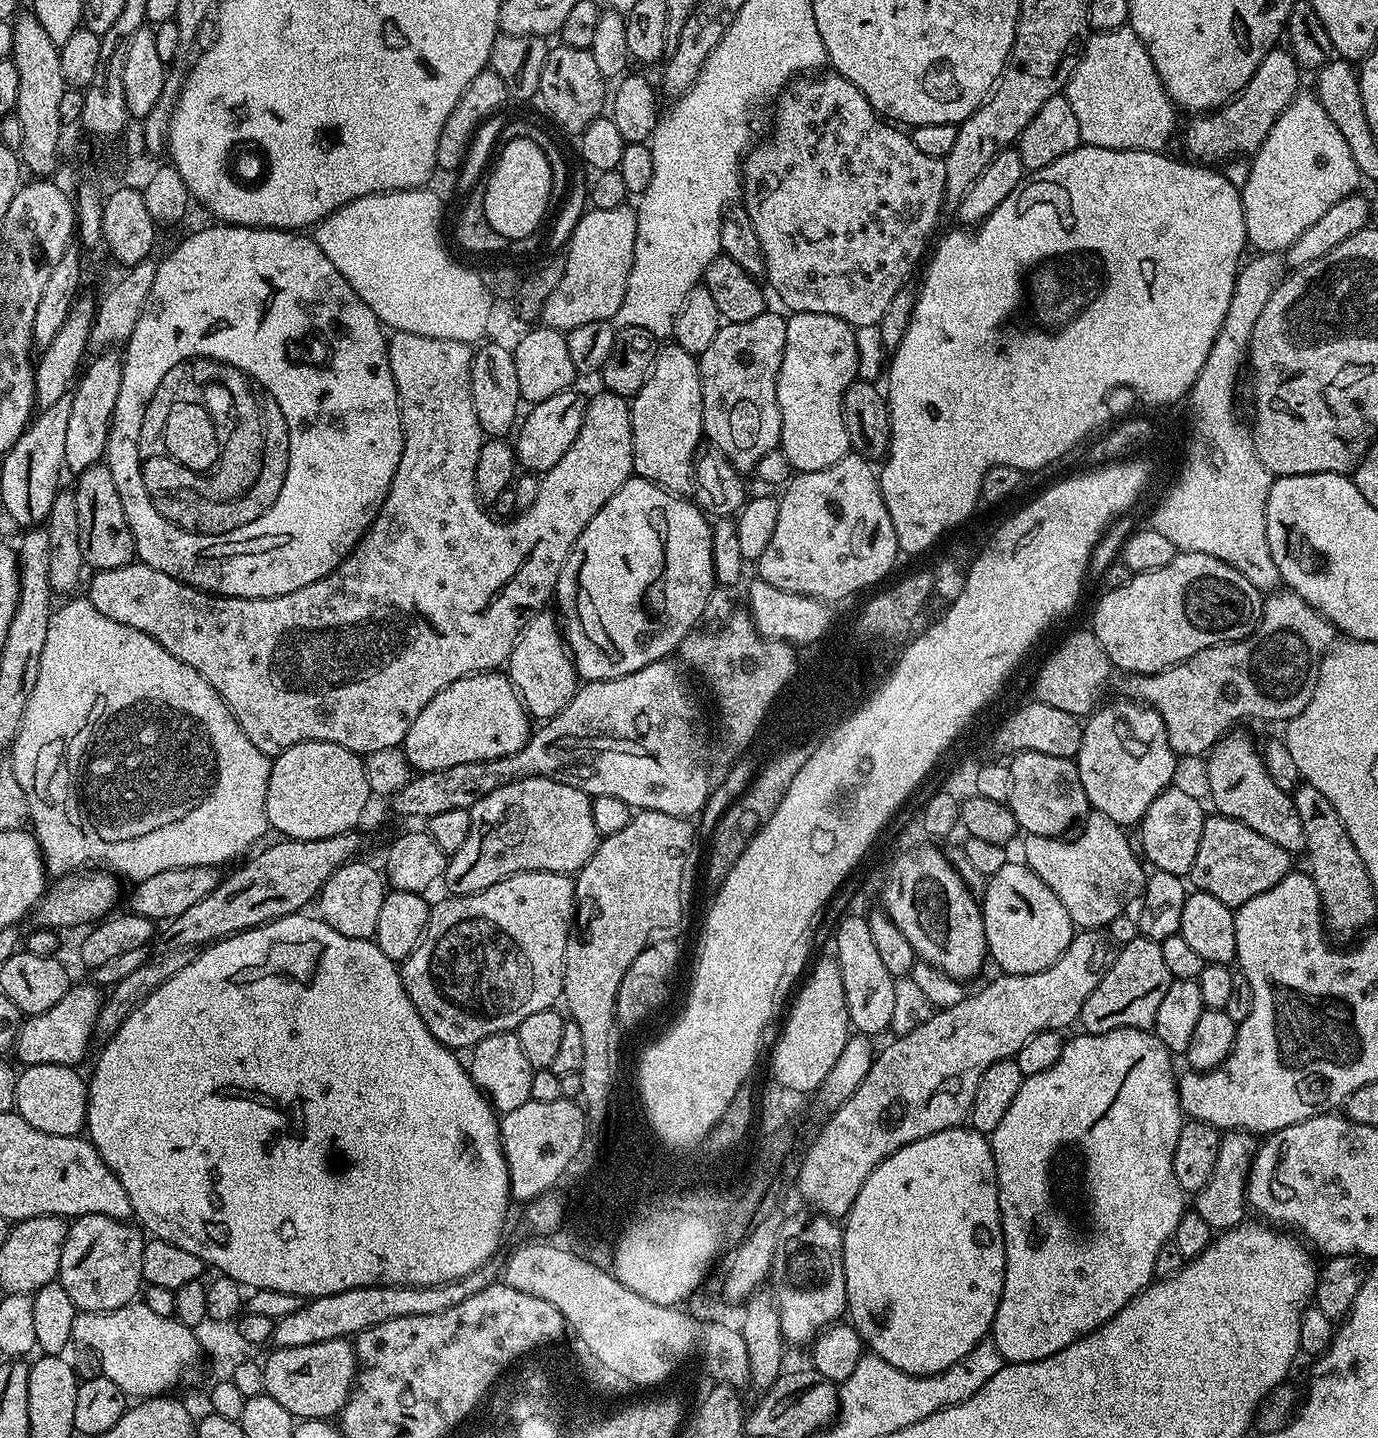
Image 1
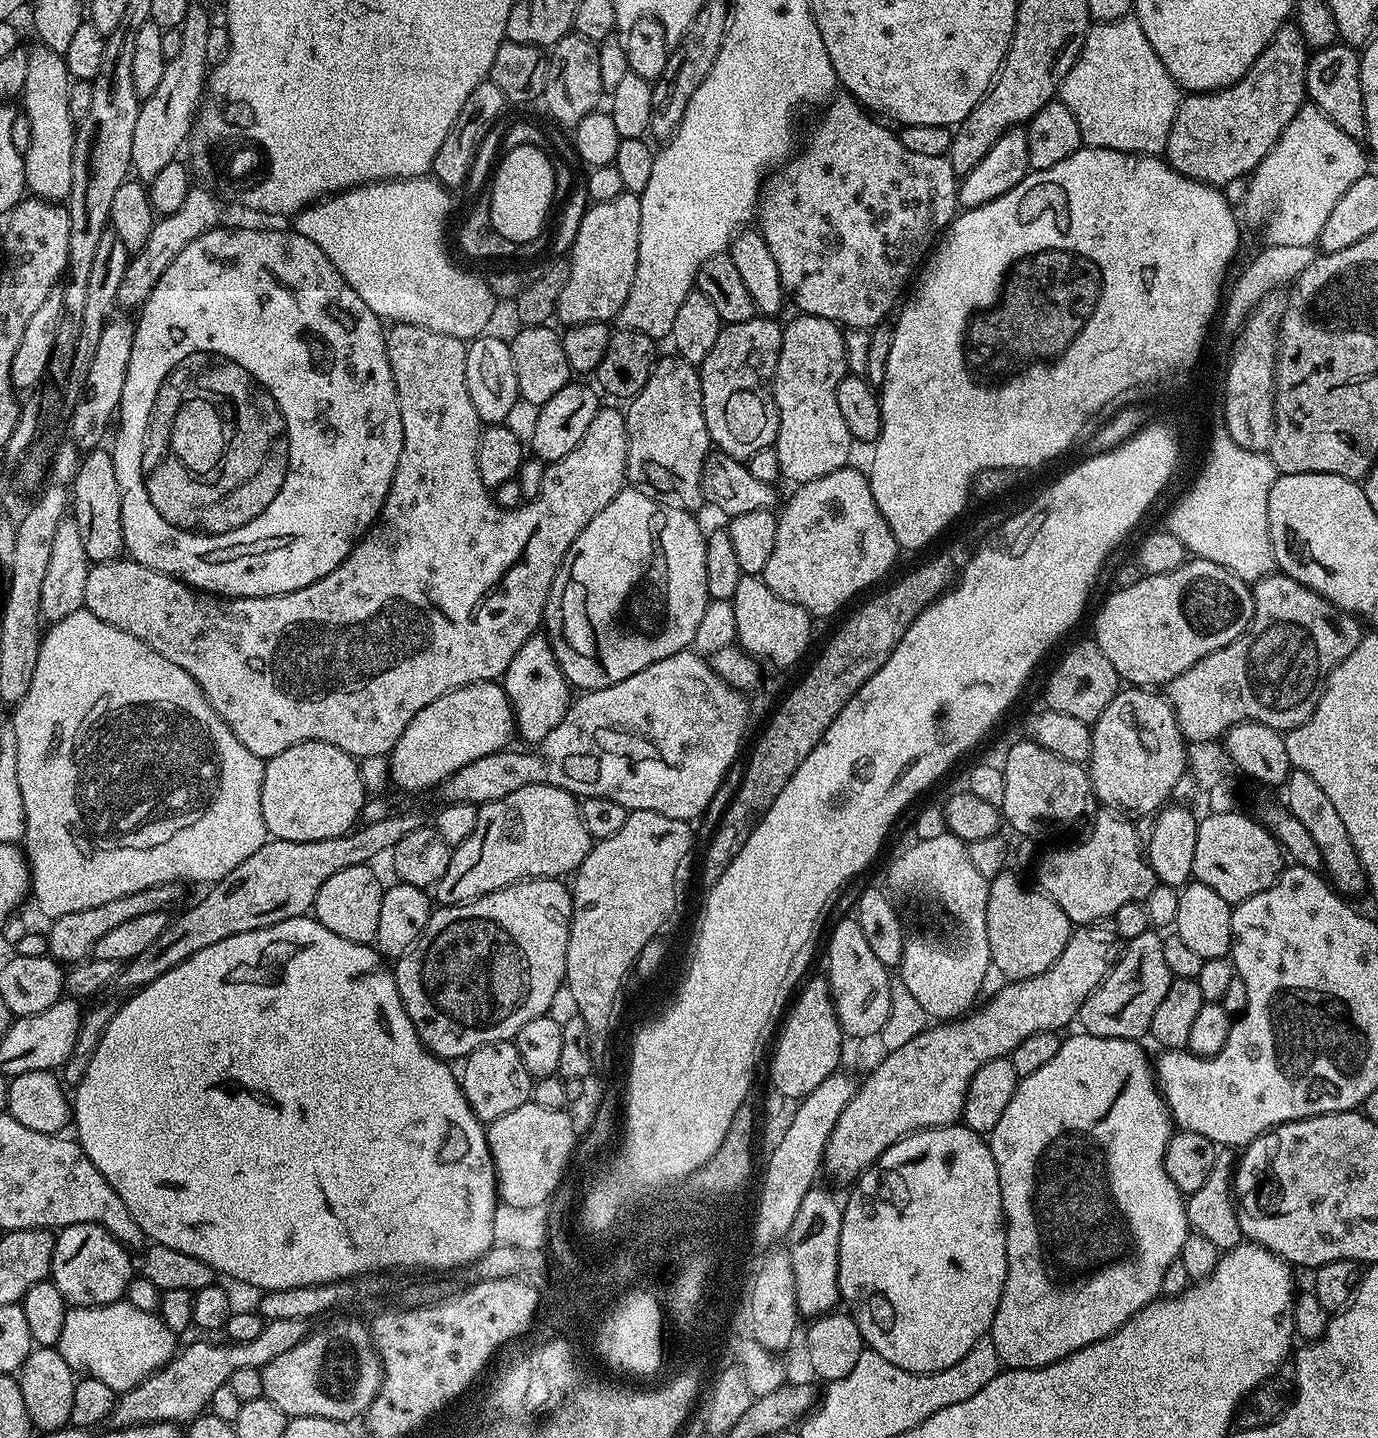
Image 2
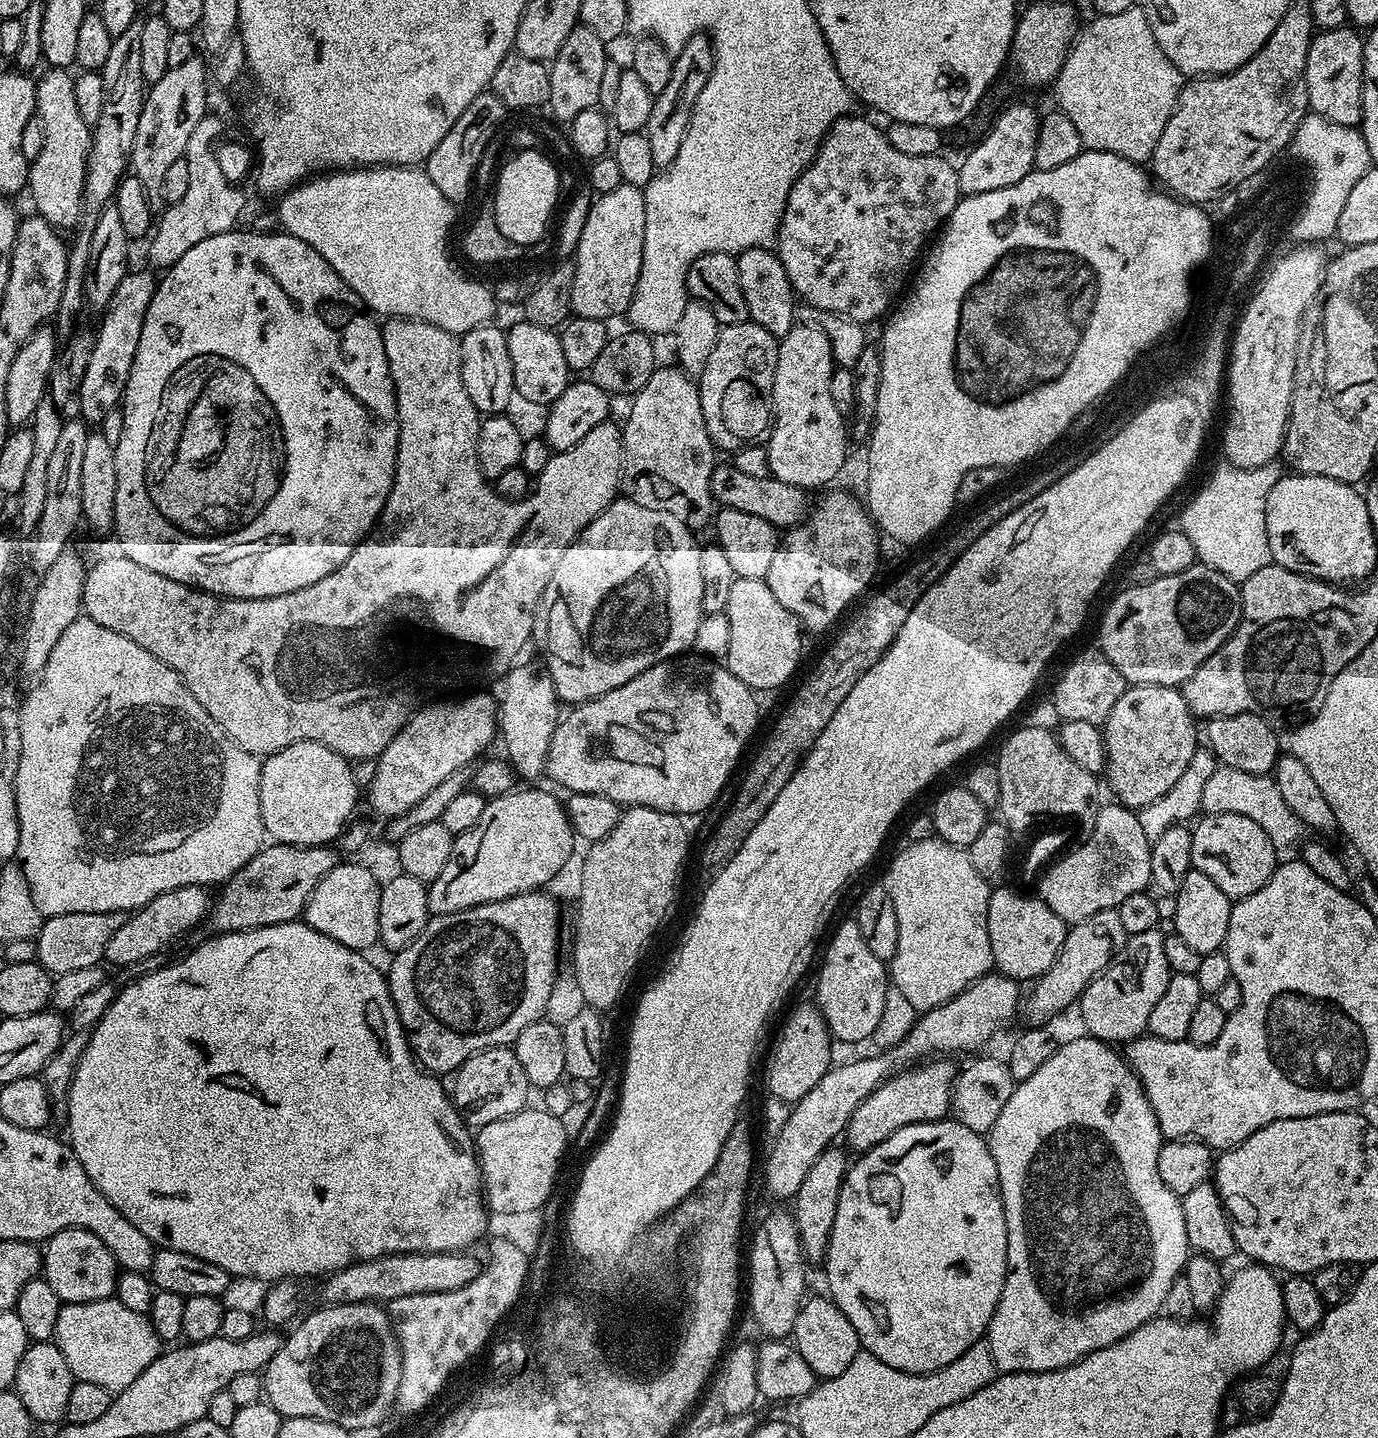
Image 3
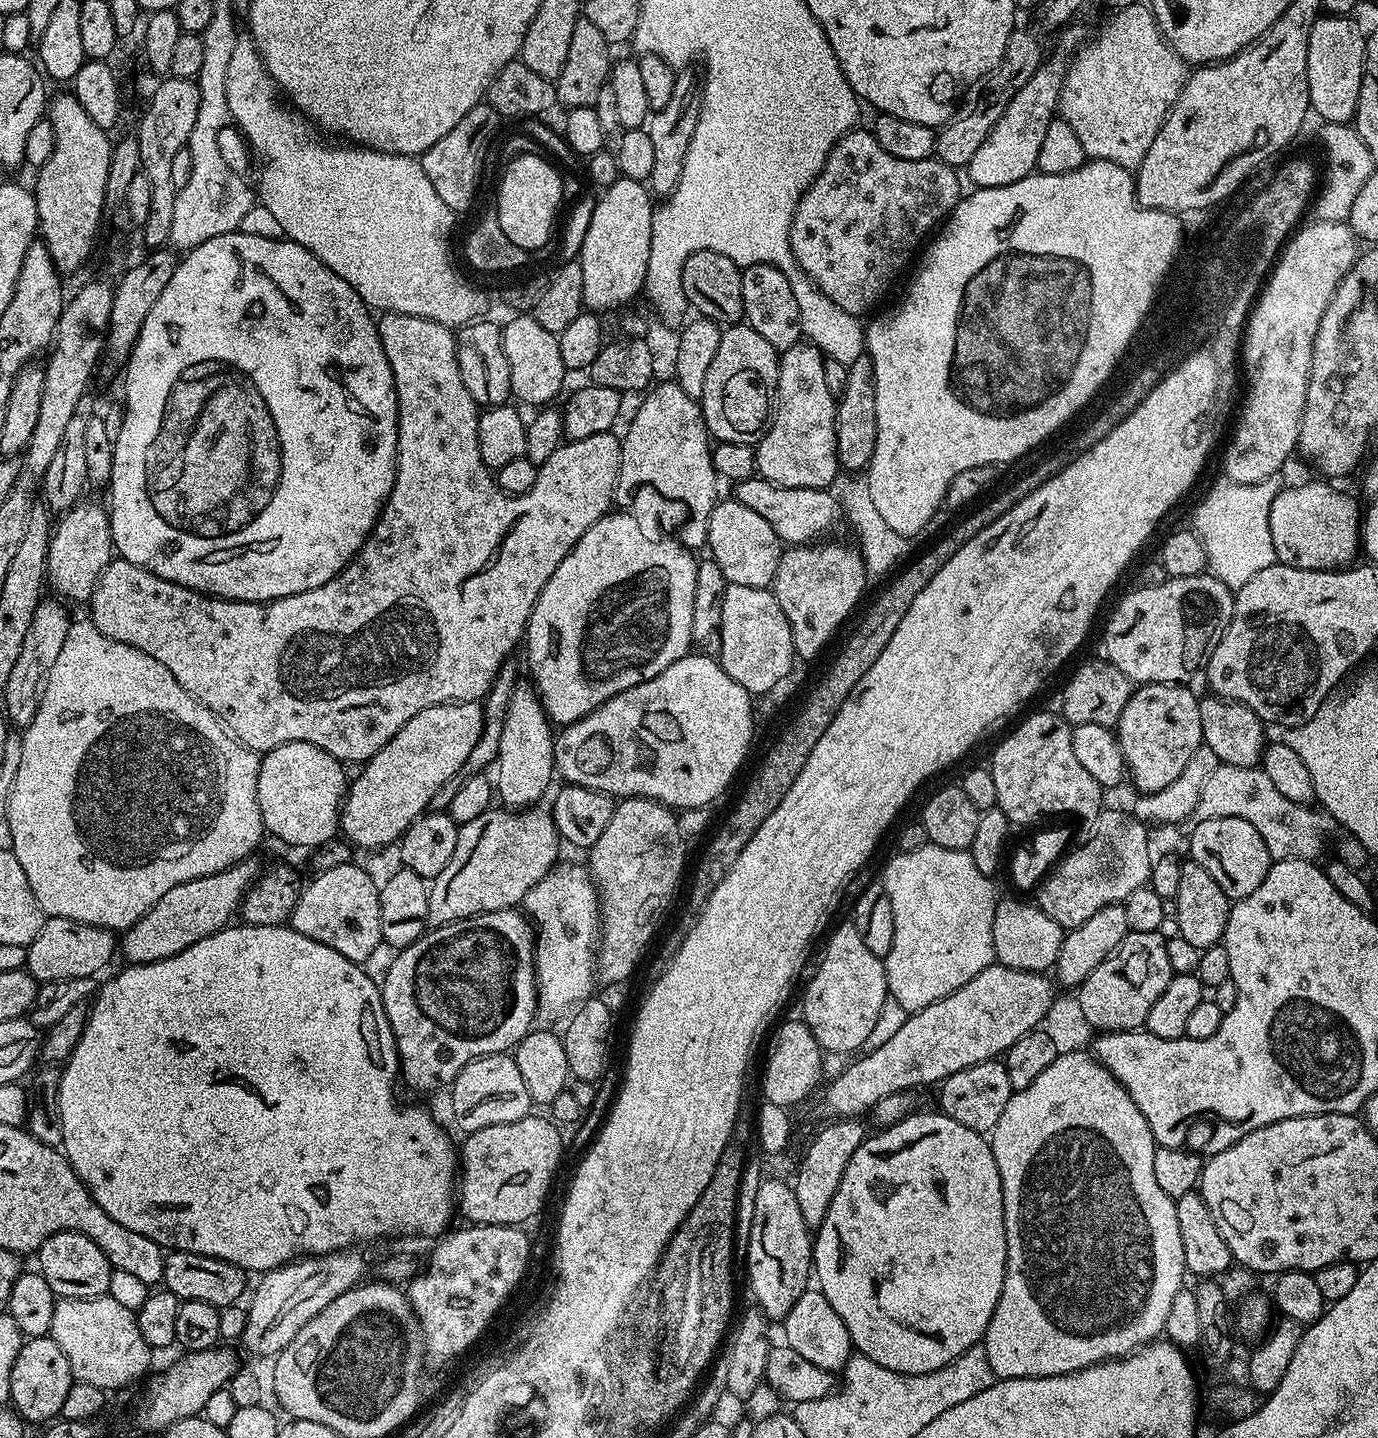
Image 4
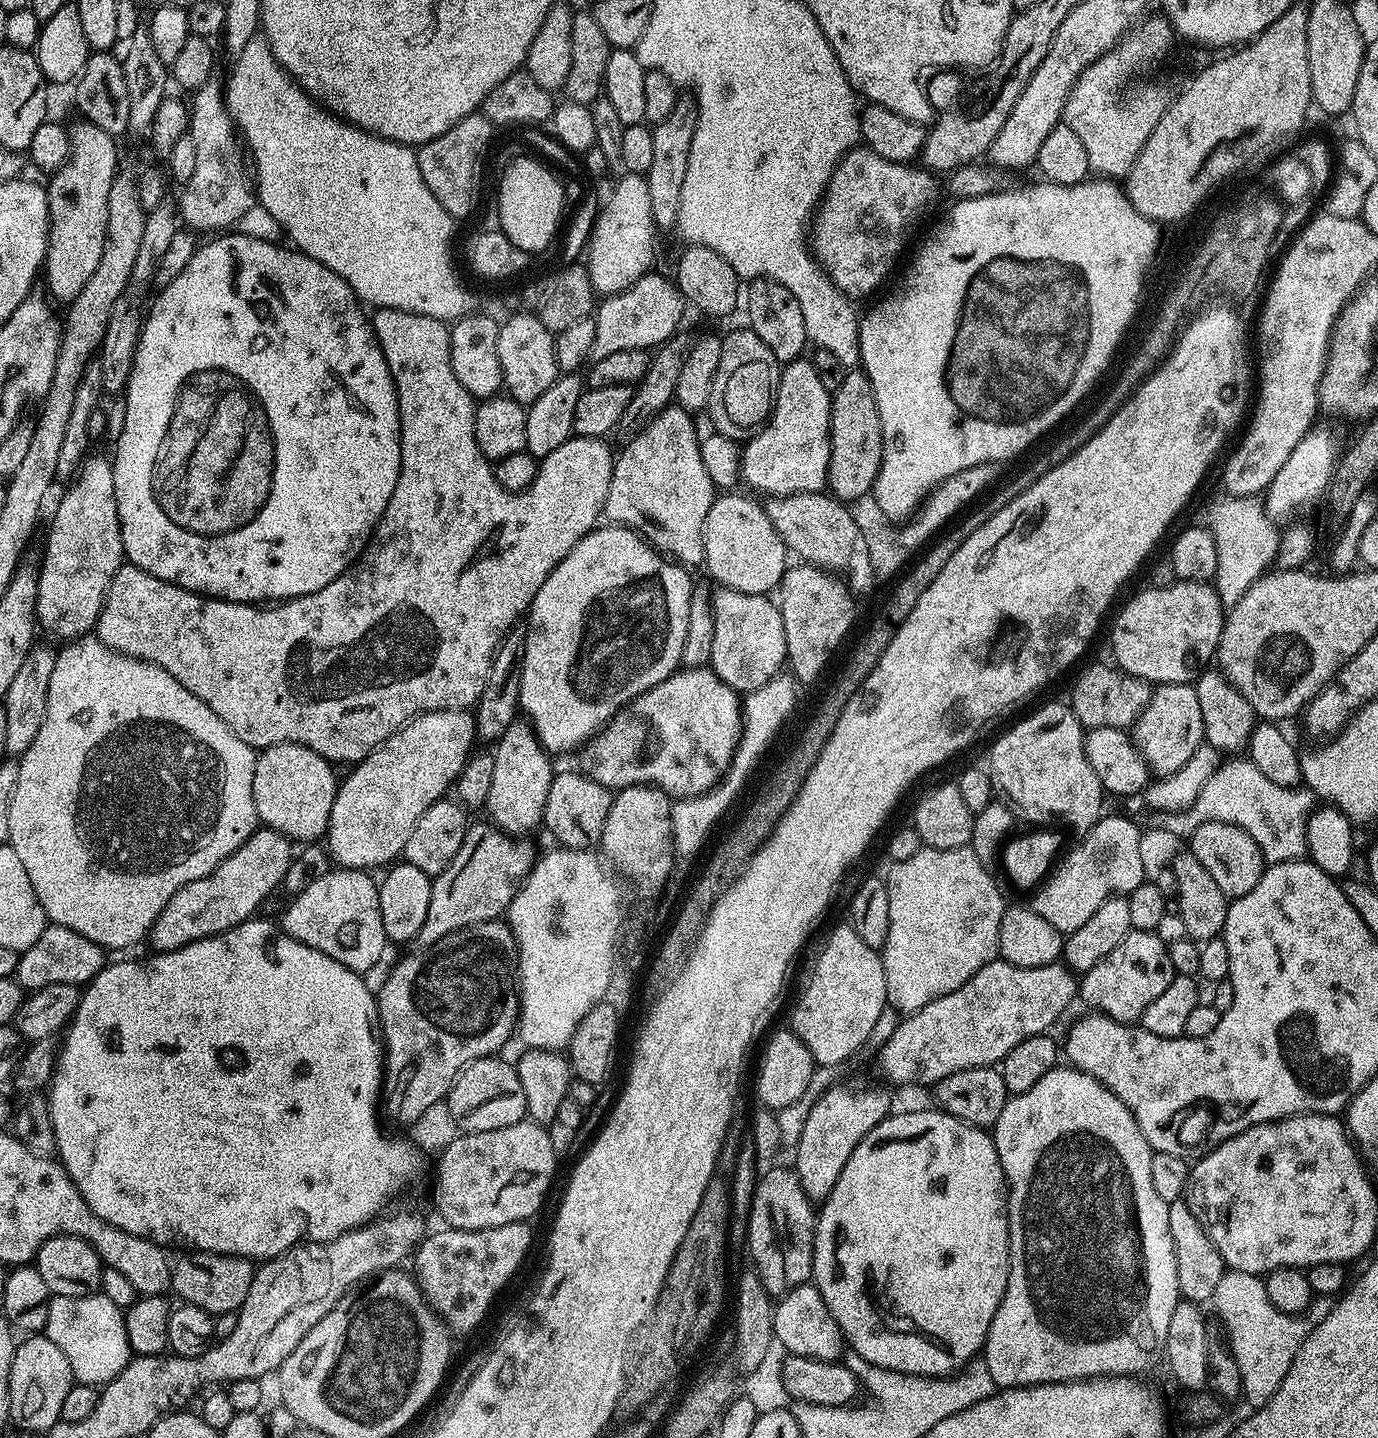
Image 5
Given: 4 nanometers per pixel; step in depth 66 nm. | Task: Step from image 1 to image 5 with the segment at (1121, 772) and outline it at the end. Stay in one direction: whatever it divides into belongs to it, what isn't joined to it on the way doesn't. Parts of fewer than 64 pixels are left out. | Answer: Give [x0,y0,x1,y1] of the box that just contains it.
[1134,683,1205,776]

